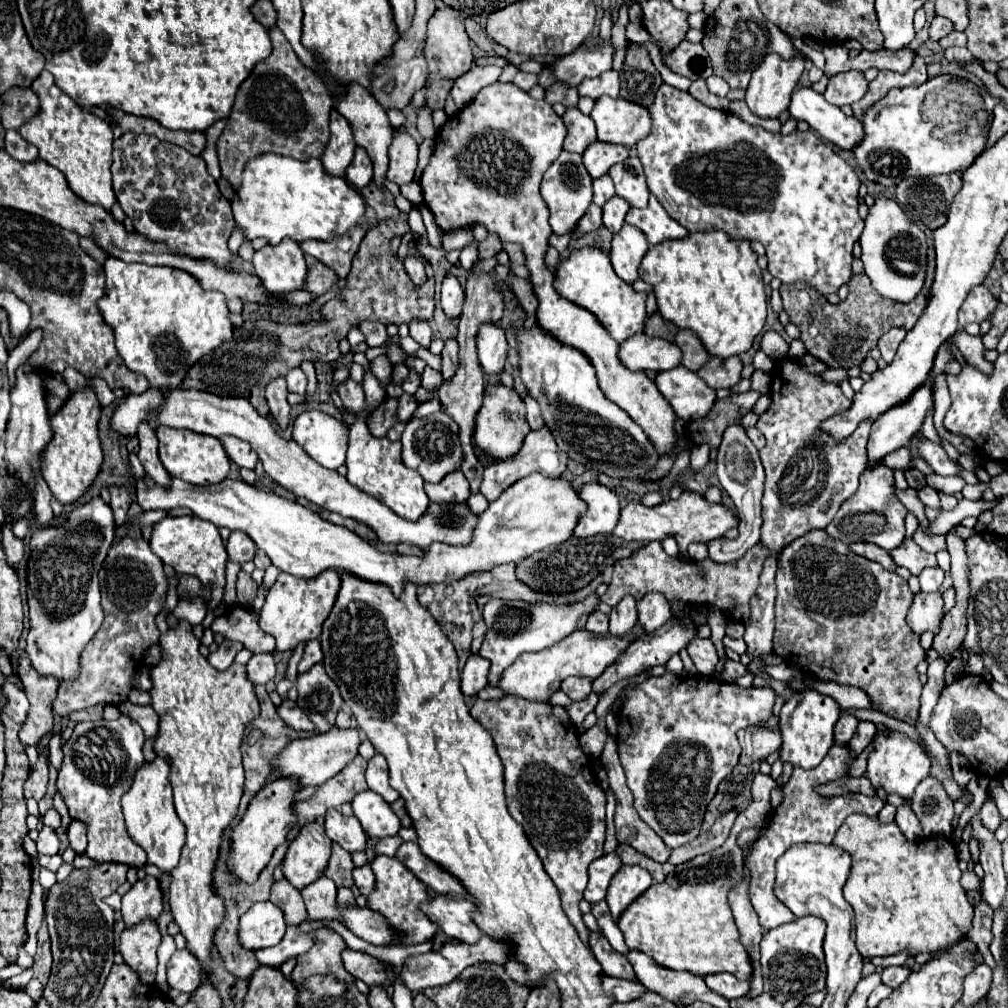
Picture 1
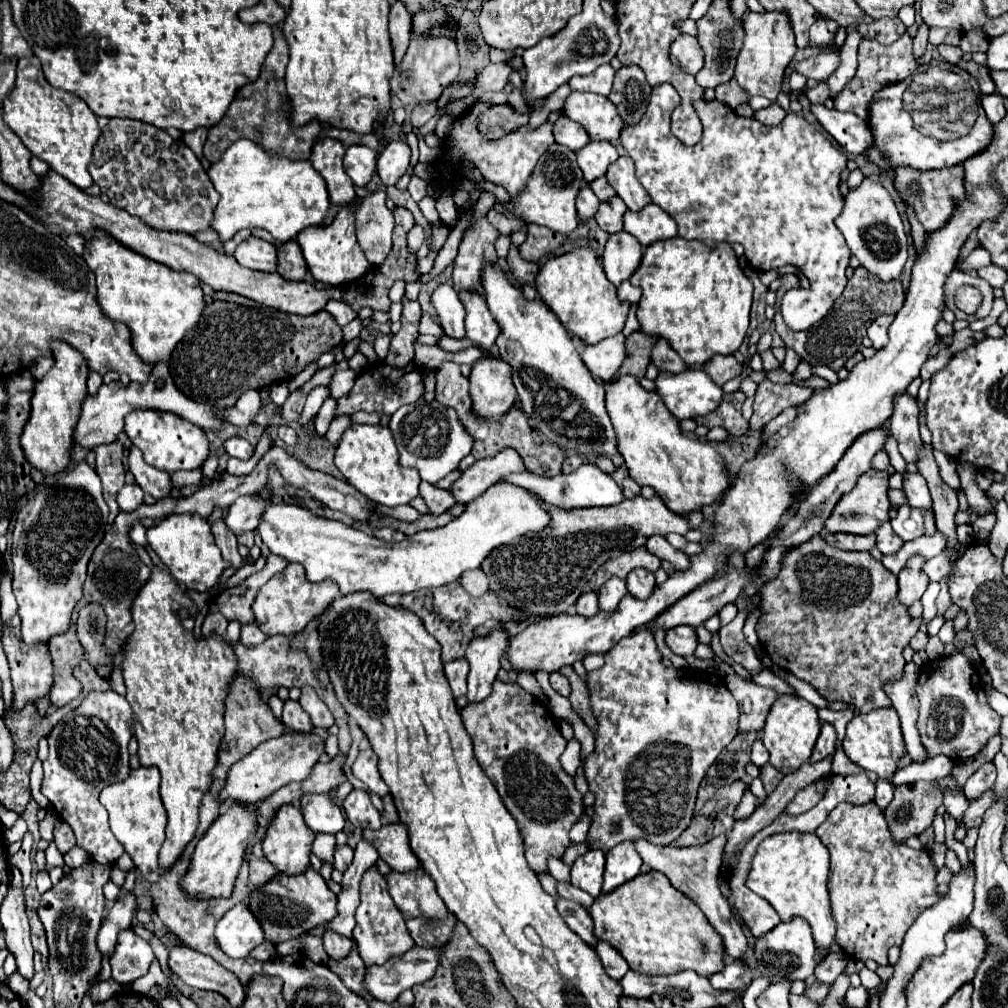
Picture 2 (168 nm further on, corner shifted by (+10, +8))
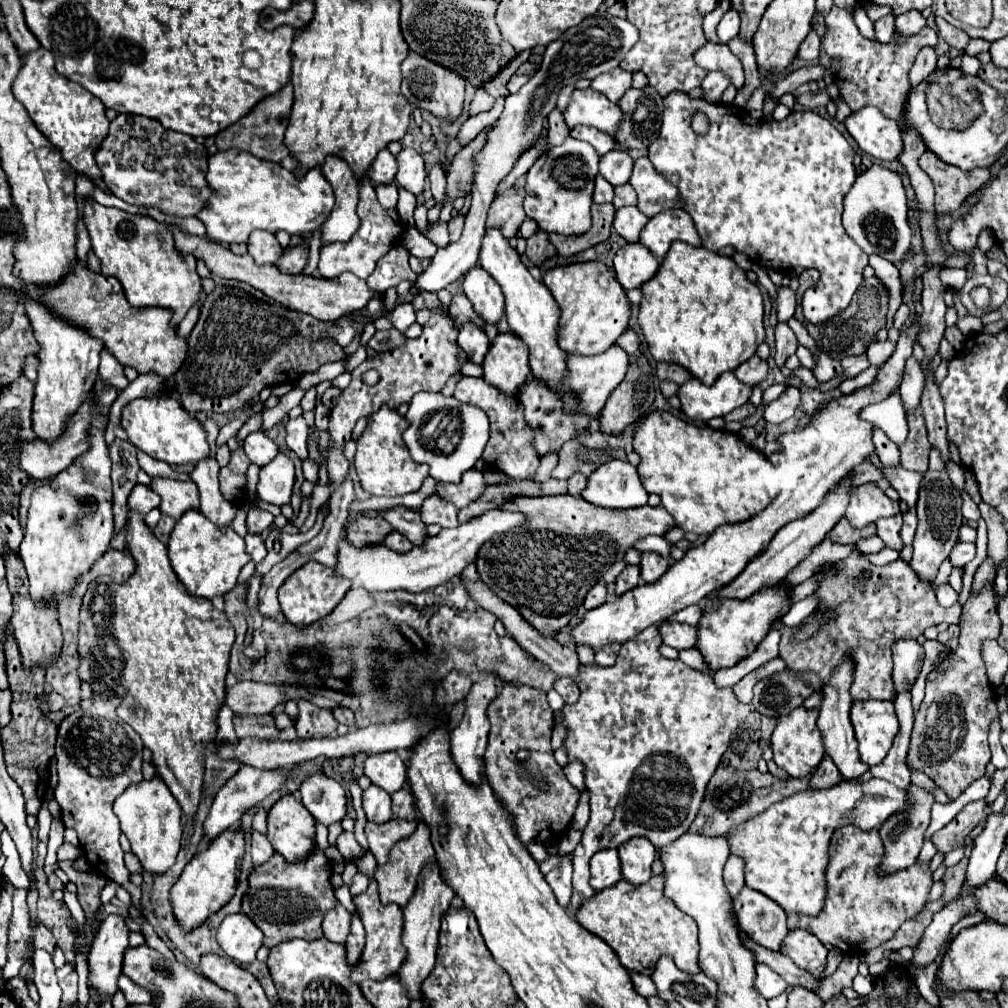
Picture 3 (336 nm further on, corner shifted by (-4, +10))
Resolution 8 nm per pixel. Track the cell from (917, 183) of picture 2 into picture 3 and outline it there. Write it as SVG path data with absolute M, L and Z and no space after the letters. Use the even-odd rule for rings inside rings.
M932 151L922 153L918 165L934 183L938 215L956 211L968 195L976 193L990 179L988 169L960 171L958 167L940 161Z

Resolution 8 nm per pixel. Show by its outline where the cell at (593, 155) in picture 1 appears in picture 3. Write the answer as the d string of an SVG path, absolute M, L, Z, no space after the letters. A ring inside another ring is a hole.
M614 149L600 157L600 173L614 187L626 185L632 175L632 157L626 151Z

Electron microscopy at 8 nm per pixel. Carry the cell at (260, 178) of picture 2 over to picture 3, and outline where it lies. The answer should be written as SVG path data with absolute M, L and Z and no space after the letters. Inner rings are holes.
M238 149L216 151L210 155L206 181L214 195L196 217L204 223L208 239L220 245L246 243L254 229L270 233L284 229L290 235L306 235L316 231L334 207L334 193L320 169L312 169L304 179L296 179L288 169Z

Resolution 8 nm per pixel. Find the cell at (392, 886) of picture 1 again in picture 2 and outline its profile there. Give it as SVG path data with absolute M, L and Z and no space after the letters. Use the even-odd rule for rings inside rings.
M372 865L360 881L360 905L356 909L356 927L354 927L354 941L358 947L360 957L364 959L366 967L386 963L394 955L402 955L408 949L414 947L414 939L410 937L410 931L406 927L404 917L400 915L400 909L392 901L386 885L386 877L378 871L376 865Z

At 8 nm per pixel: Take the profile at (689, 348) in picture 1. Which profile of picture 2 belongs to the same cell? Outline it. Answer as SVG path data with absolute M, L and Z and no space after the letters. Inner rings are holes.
M660 339L652 351L652 363L660 369L660 371L670 371L670 373L680 373L684 369L688 369L684 365L684 361L680 359L680 355L668 345L666 339Z

